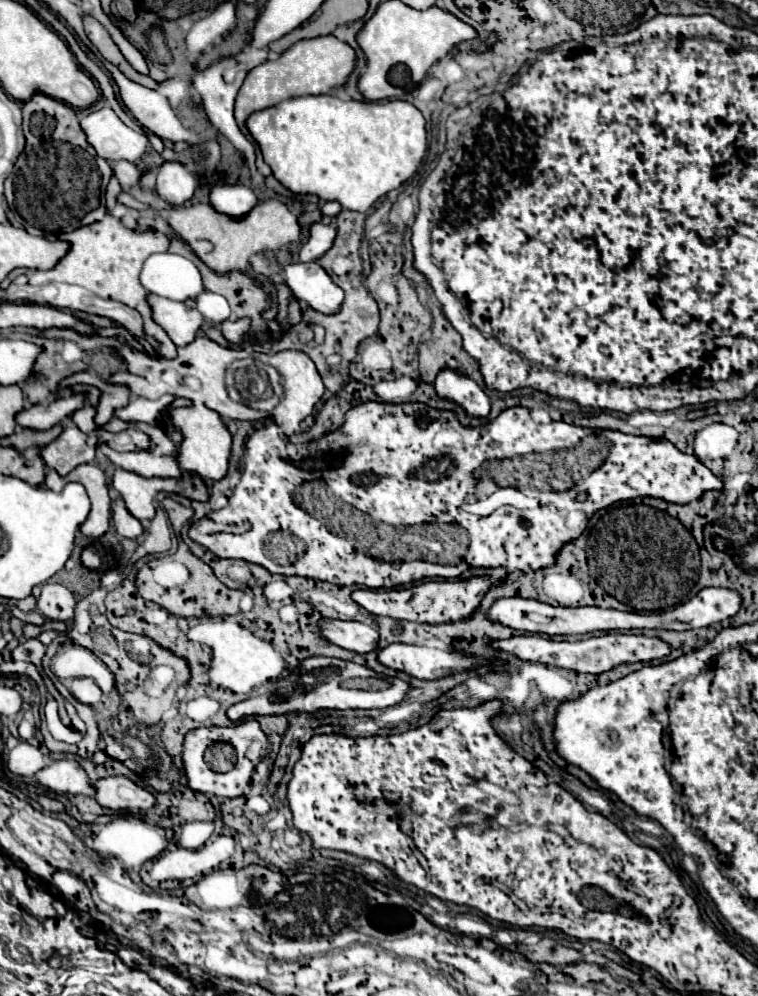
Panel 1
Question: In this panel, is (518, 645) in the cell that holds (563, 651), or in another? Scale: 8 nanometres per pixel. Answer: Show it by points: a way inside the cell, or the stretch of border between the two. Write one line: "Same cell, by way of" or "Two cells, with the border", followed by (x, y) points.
Same cell, by way of (540, 647)

